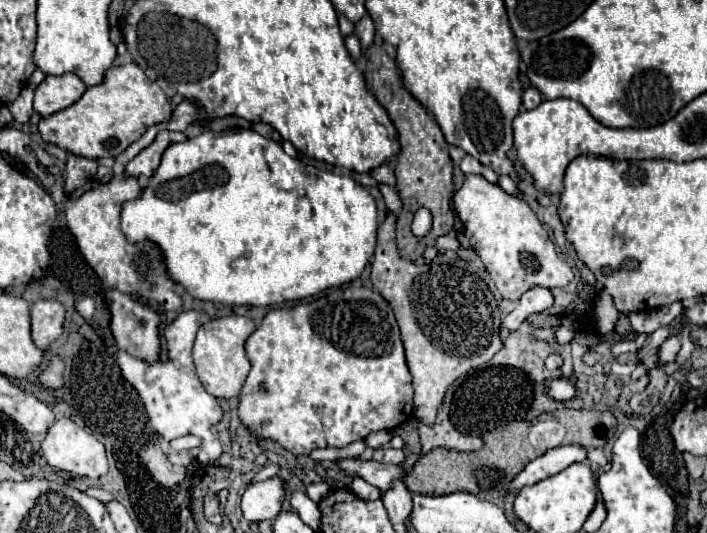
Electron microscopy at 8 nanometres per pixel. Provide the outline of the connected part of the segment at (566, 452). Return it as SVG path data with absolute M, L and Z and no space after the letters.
M565 445L565 447L555 447L551 451L547 451L545 455L533 459L513 481L511 487L507 489L507 495L517 495L517 491L521 491L521 487L525 485L533 485L539 483L541 479L547 479L551 475L557 475L559 471L563 471L565 467L577 463L577 461L585 461L587 451L583 447L577 445Z

